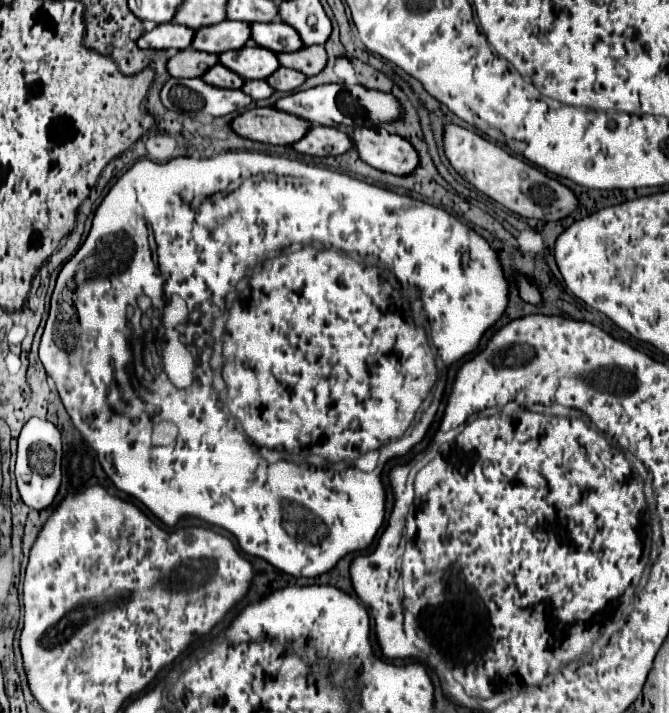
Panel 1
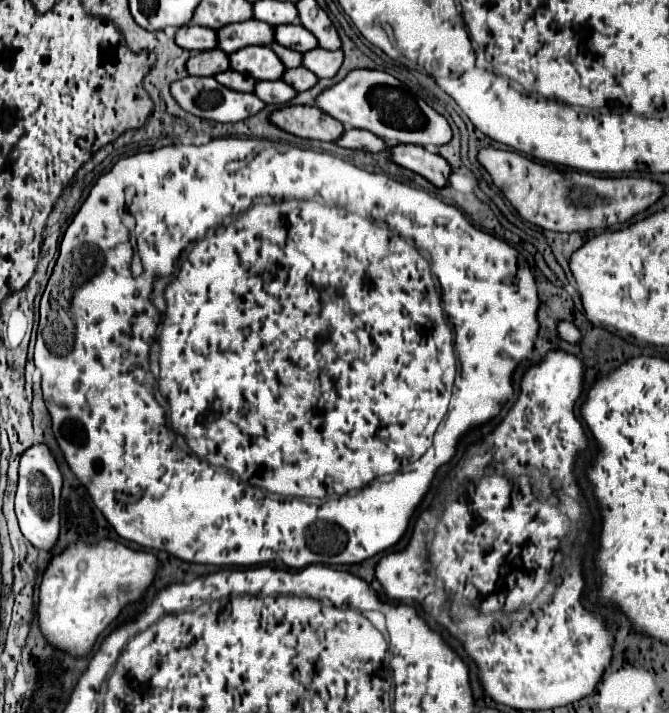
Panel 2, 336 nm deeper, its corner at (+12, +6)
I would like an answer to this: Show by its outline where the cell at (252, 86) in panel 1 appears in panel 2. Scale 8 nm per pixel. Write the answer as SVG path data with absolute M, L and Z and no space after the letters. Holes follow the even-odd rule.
M276 80L276 82L258 82L254 94L260 96L260 100L264 100L266 104L286 104L298 92L290 88L284 80Z

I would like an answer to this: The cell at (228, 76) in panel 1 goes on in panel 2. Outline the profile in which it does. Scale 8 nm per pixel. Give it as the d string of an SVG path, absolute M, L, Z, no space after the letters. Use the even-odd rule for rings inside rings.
M226 70L226 72L220 72L214 76L220 84L224 84L226 88L232 88L232 90L238 90L238 92L254 92L254 86L256 86L256 78L252 76L244 76L240 72L234 72L234 70Z

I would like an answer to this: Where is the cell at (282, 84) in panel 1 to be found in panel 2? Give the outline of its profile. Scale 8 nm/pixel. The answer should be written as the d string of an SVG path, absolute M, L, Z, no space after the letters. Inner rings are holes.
M298 66L298 68L290 68L284 72L282 80L290 86L294 86L298 92L304 92L304 90L310 90L312 86L316 86L318 78L316 74L312 74L310 70L306 70L304 66Z

